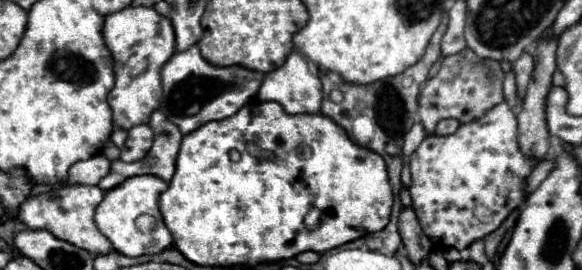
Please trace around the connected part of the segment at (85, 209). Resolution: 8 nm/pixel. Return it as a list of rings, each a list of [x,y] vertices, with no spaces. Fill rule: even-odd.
[[[72,184],[54,188],[46,194],[30,196],[20,204],[20,210],[16,218],[28,228],[28,230],[48,230],[56,234],[56,238],[64,238],[66,242],[72,242],[74,246],[80,246],[88,250],[90,254],[108,254],[112,250],[110,240],[98,230],[94,224],[94,210],[102,202],[104,192],[98,186],[84,186],[84,184]]]

